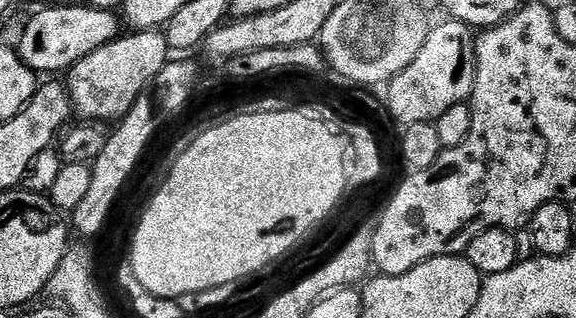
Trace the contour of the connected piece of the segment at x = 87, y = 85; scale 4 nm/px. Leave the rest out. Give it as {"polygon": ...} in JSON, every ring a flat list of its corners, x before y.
{"polygon":[[133,31,128,35,130,37,125,37,126,35,118,36,117,40,99,47,99,51,87,55,82,61,75,63,72,69,68,70,67,78,69,77,69,81,67,80,67,88,69,90,71,109,76,116,77,113,81,116,80,120,82,122,120,122,121,118,127,115,127,111,131,111,135,99,139,99,139,95,145,92,146,87,155,79,155,75,159,75,159,71,163,71,163,67,170,60,171,50,165,42,164,32]]}

